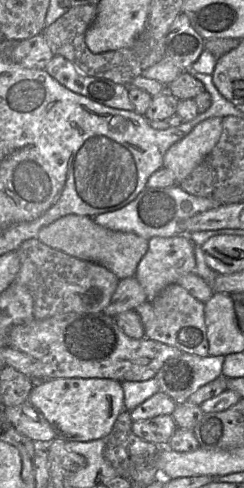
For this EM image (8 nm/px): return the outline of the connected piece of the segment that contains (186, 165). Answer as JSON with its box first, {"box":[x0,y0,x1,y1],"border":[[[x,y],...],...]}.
{"box":[164,117,224,185],"border":[[[224,117],[208,118],[173,144],[164,156],[164,167],[171,170],[179,185],[208,155],[220,139]]]}

